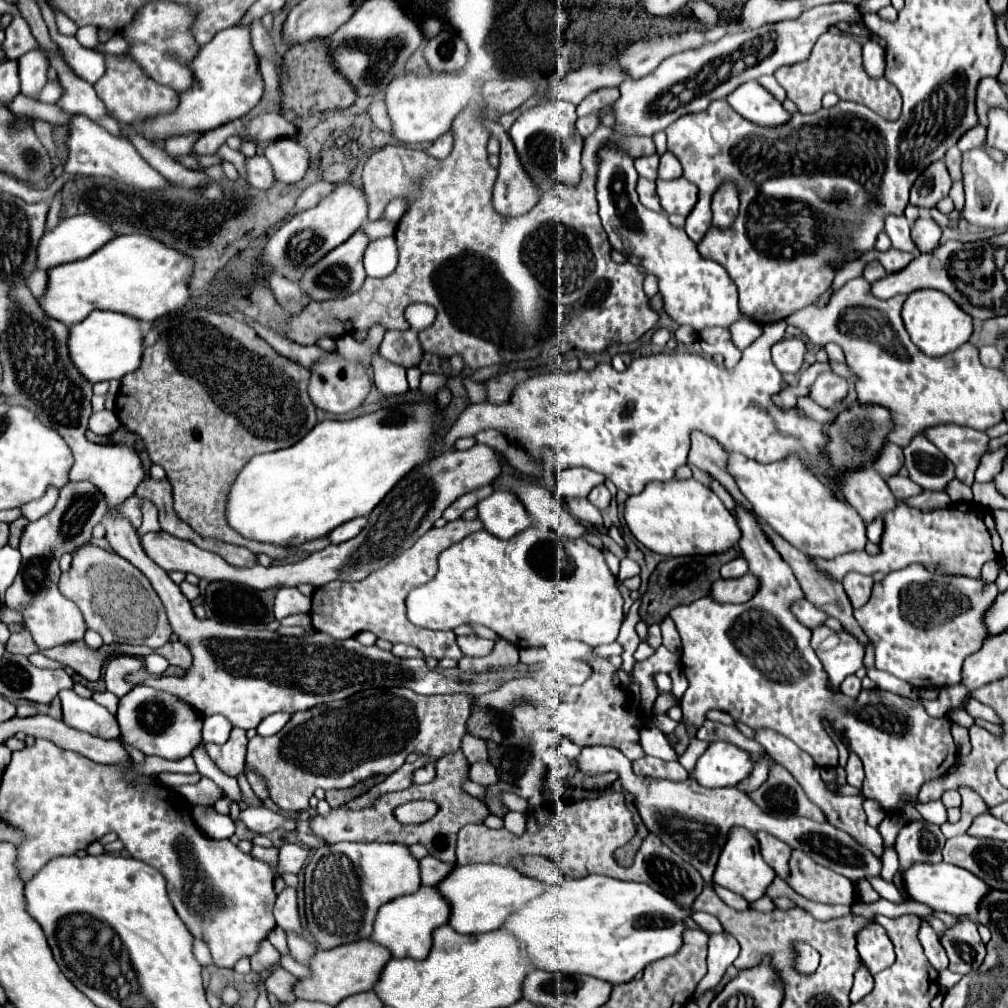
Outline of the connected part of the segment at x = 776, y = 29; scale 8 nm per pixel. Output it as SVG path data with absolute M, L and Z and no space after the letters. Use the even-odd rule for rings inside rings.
M830 3L804 11L798 19L766 23L758 29L726 35L700 49L672 55L650 75L626 79L620 85L620 99L614 103L616 125L612 129L620 137L652 137L678 117L704 111L712 101L728 97L742 83L762 75L772 75L782 65L804 61L816 39L838 21L860 21L860 15L852 3Z

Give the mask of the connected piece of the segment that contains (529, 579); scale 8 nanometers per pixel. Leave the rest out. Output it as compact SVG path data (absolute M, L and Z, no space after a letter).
M528 527L524 529L522 533L514 535L512 539L498 539L494 535L490 535L488 531L478 531L478 533L472 533L470 537L462 539L460 543L444 549L438 557L438 575L424 583L422 587L416 587L408 593L408 599L406 599L406 609L408 609L408 619L416 625L416 627L424 627L424 629L434 629L434 631L446 631L446 629L454 629L454 627L460 627L460 625L484 625L488 629L492 629L498 637L506 639L508 643L516 645L516 647L530 647L530 643L540 643L544 645L548 641L548 637L560 637L560 639L578 639L590 647L598 647L598 645L606 645L606 643L614 643L616 637L618 637L618 629L622 625L622 619L624 619L624 611L622 611L622 605L624 605L624 599L618 591L618 583L616 583L616 577L610 573L608 565L606 565L606 559L602 555L600 549L592 547L588 541L584 539L564 539L560 535L556 535L556 531L552 529L546 529L546 527Z

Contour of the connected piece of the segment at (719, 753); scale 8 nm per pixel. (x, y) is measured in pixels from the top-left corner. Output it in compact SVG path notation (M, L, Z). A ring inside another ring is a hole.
M712 741L698 759L692 777L704 787L732 787L752 773L752 757L728 741Z

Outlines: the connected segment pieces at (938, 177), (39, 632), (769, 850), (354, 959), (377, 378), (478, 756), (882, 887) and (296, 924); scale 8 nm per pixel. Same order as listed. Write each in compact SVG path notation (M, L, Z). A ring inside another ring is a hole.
M936 161L930 163L914 181L912 189L910 189L910 203L916 207L924 207L930 209L934 207L942 197L948 195L952 187L952 179L950 173L944 165L944 161Z
M68 481L60 489L56 507L38 521L28 523L22 533L20 539L22 569L16 575L14 583L8 587L4 603L24 613L32 639L40 649L50 649L70 641L80 641L88 631L82 611L58 591L58 577L62 573L58 561L60 555L72 553L90 541L92 529L102 521L106 511L108 511L108 503L92 483Z
M758 833L756 835L760 841L760 851L766 859L766 863L782 877L788 877L788 859L792 855L792 849L786 843L772 843L772 837L768 833Z
M360 939L354 943L346 943L340 947L332 947L326 951L318 951L316 957L310 961L312 977L300 979L294 987L294 993L298 999L310 999L310 1001L324 1001L328 1005L338 1005L342 999L368 991L376 985L384 965L392 959L390 951L380 947L372 939Z
M378 351L372 353L372 369L374 369L374 385L384 395L402 395L408 391L406 369L402 365L386 361Z
M466 735L462 749L464 749L464 755L468 757L470 763L476 763L476 761L482 761L482 759L488 757L488 753L486 753L486 743L484 743L482 739L474 737L474 735Z
M880 875L868 877L868 881L870 881L870 885L876 889L876 893L878 893L880 897L884 897L884 899L888 899L888 901L894 901L894 903L904 901L904 897L900 897L900 891L896 891L896 885L884 881Z
M286 887L274 905L274 917L278 927L282 927L286 933L292 931L296 935L304 935L304 927L298 915L298 899L296 899L296 891L292 887Z

